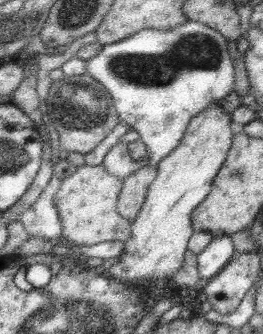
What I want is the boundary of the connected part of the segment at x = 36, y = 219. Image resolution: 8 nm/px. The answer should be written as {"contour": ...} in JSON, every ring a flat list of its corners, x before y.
{"contour":[[42,190,33,206,23,210,17,216,18,222,24,226,30,237,38,237,56,244,61,236,61,222,53,205,54,192]]}

